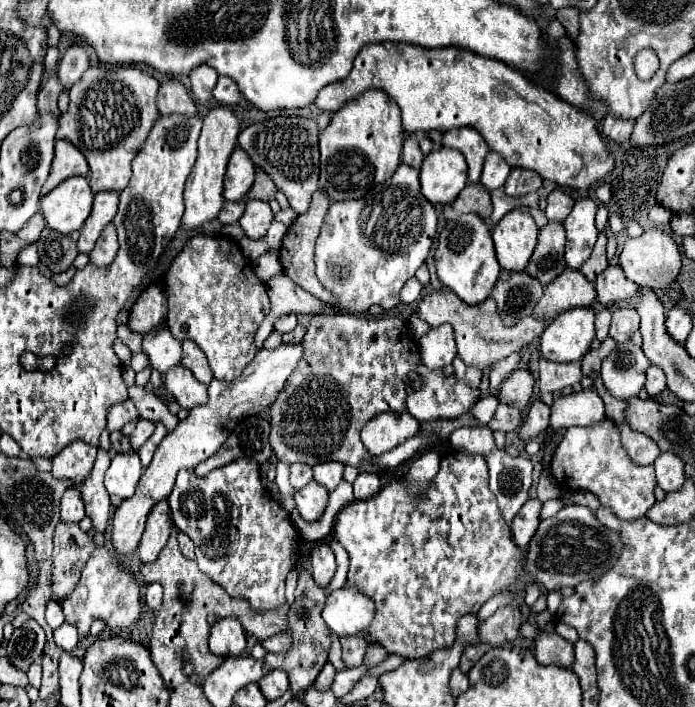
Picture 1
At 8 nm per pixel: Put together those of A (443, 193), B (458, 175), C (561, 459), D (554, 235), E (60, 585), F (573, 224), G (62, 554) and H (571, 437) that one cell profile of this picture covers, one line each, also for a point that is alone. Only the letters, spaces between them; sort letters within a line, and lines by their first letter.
A B
C H
D
E G
F

